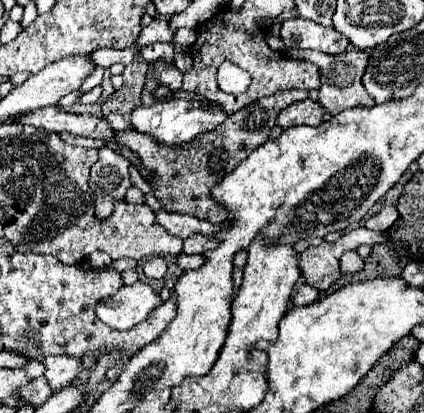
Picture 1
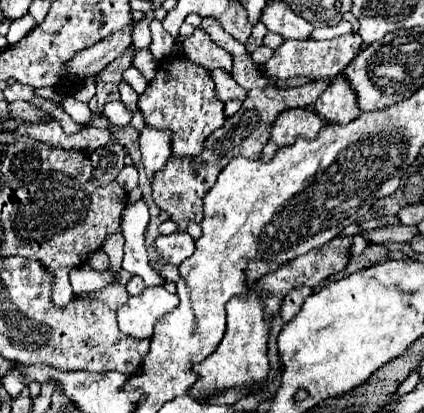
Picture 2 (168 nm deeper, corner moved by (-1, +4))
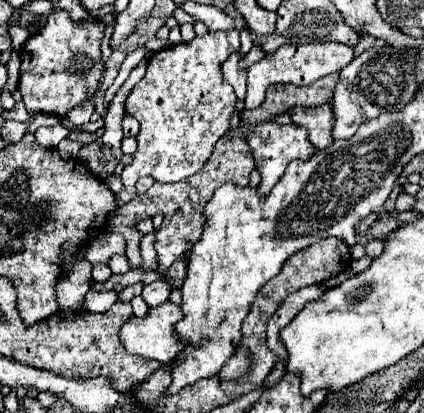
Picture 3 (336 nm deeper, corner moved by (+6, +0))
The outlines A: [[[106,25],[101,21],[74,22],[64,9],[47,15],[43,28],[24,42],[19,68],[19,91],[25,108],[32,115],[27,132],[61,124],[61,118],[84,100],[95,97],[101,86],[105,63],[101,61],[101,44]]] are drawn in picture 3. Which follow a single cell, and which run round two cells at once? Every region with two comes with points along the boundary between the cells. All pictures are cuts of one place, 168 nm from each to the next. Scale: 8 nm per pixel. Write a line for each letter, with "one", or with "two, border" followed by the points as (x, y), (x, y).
A: two, border (32, 116), (40, 111), (54, 113), (62, 117)

